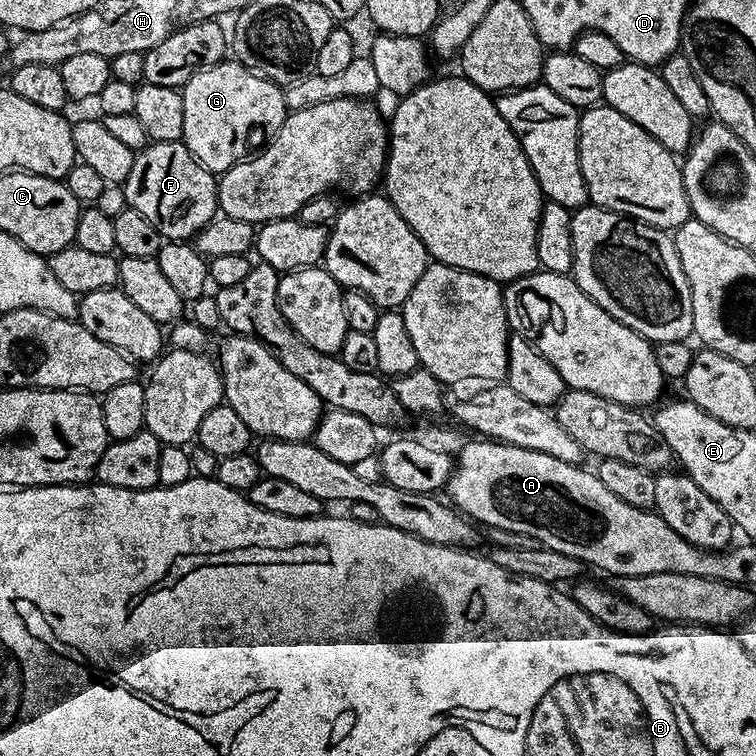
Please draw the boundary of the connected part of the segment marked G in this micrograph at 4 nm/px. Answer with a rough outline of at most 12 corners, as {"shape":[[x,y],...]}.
{"shape":[[232,58],[182,91],[182,142],[213,174],[290,111],[281,85]]}

